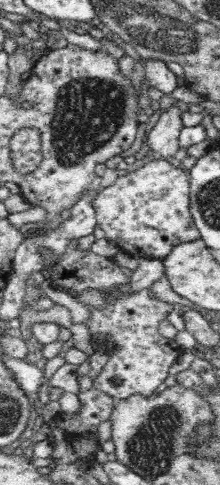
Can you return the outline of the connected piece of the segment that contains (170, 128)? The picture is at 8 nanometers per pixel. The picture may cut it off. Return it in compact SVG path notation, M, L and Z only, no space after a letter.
M170 107L166 112L161 113L160 120L147 134L145 141L148 151L155 153L157 158L172 158L179 149L179 133L182 126L180 109Z

